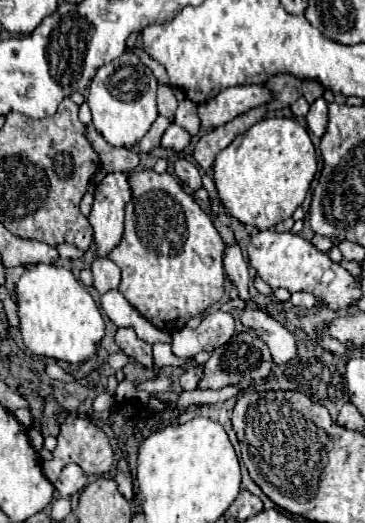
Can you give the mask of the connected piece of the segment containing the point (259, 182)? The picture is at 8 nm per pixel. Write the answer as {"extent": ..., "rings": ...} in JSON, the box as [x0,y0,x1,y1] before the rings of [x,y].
{"extent":[212,117,318,229],"rings":[[[266,117],[220,151],[212,171],[218,197],[234,219],[256,229],[272,229],[302,205],[318,163],[310,135],[302,125],[286,117]]]}

